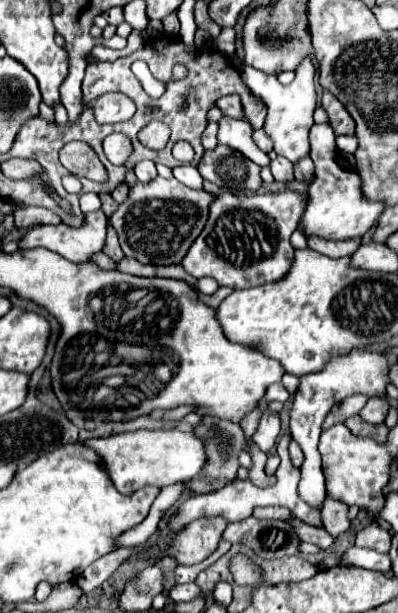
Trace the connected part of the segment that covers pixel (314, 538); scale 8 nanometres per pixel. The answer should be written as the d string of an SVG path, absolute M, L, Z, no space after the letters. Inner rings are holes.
M294 518L294 520L290 520L288 524L292 524L294 528L296 528L296 532L298 532L298 536L302 538L302 542L310 542L310 544L316 544L316 546L320 546L322 550L328 550L328 548L332 548L332 544L334 544L334 536L332 534L328 534L324 528L314 528L314 526L306 526L304 522L300 522L298 518Z

